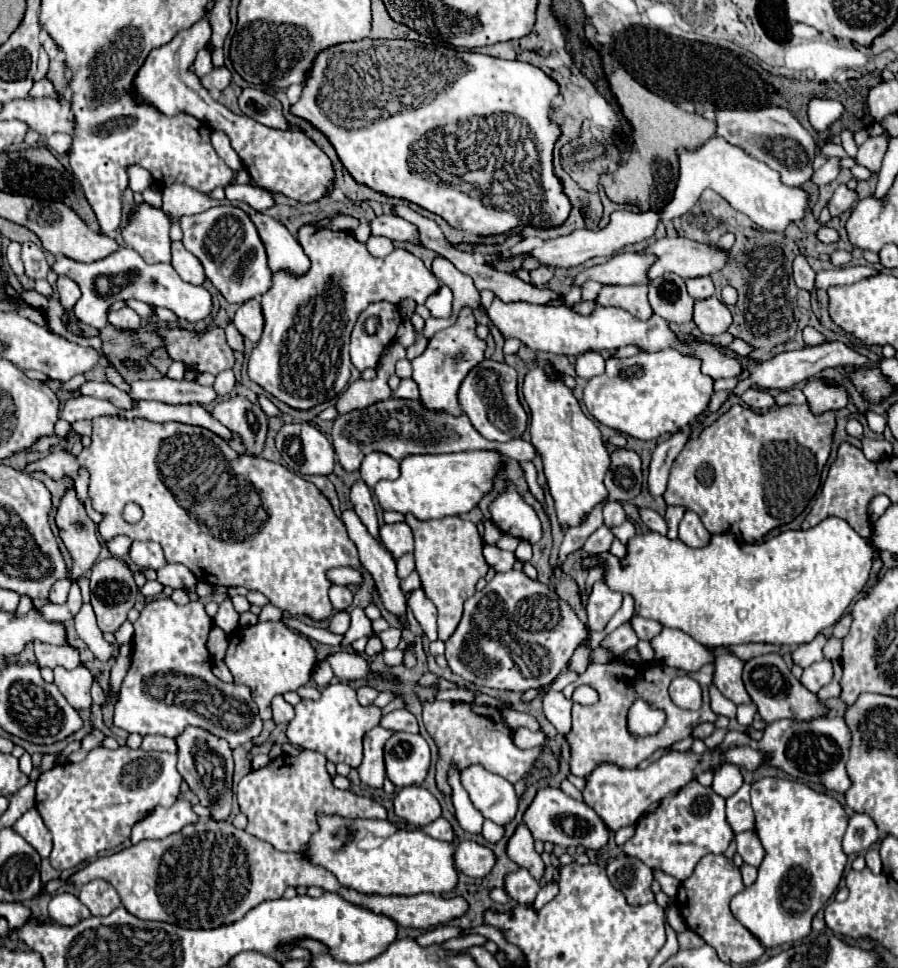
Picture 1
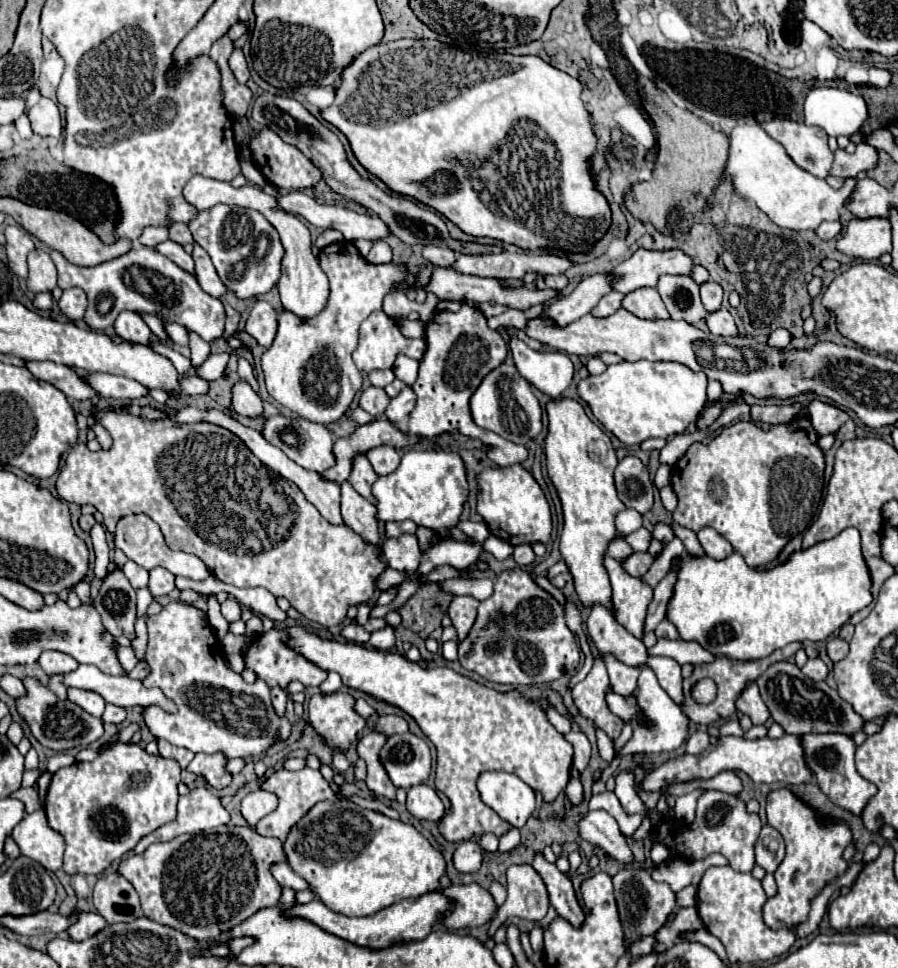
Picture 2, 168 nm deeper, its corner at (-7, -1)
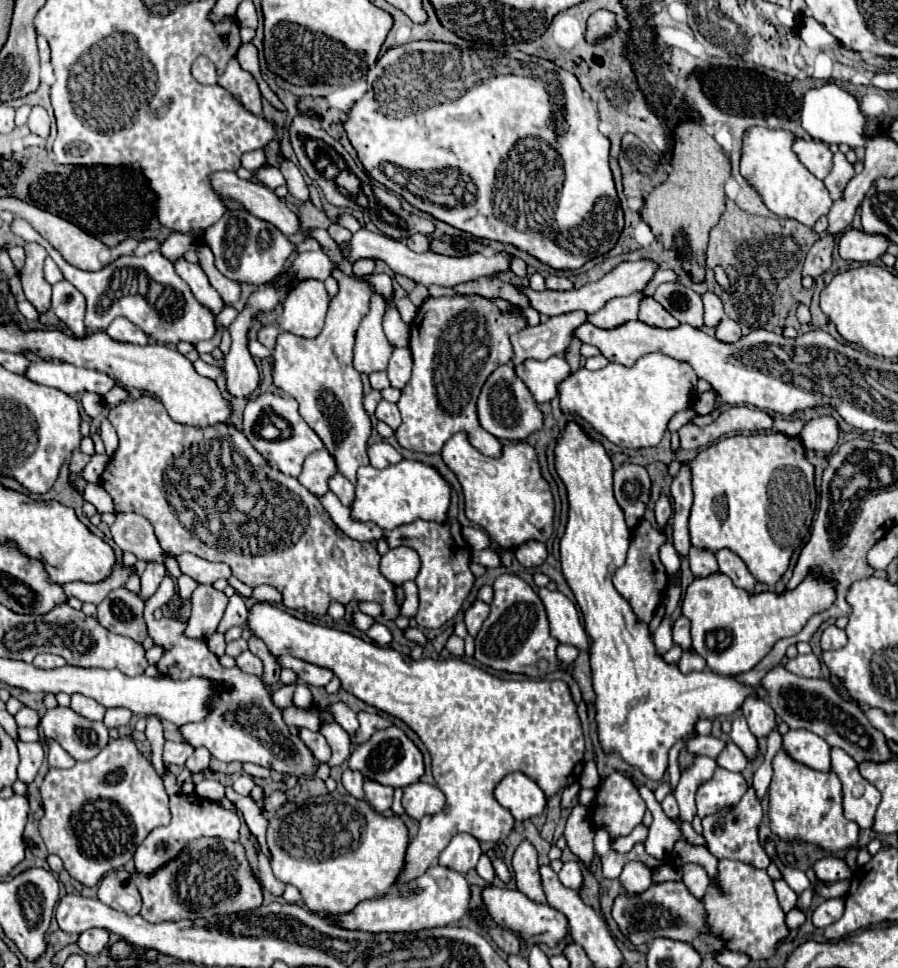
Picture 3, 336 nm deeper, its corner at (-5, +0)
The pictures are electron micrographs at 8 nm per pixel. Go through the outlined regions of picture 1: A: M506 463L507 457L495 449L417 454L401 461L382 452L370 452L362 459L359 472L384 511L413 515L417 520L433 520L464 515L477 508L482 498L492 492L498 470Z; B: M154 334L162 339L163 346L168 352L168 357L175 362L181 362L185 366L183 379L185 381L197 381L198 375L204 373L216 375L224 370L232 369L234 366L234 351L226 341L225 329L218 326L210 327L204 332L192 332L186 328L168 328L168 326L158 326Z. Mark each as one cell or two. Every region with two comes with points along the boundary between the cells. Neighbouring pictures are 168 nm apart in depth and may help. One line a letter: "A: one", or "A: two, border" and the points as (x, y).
A: two, border (400, 461), (397, 478), (380, 479), (373, 488)
B: one

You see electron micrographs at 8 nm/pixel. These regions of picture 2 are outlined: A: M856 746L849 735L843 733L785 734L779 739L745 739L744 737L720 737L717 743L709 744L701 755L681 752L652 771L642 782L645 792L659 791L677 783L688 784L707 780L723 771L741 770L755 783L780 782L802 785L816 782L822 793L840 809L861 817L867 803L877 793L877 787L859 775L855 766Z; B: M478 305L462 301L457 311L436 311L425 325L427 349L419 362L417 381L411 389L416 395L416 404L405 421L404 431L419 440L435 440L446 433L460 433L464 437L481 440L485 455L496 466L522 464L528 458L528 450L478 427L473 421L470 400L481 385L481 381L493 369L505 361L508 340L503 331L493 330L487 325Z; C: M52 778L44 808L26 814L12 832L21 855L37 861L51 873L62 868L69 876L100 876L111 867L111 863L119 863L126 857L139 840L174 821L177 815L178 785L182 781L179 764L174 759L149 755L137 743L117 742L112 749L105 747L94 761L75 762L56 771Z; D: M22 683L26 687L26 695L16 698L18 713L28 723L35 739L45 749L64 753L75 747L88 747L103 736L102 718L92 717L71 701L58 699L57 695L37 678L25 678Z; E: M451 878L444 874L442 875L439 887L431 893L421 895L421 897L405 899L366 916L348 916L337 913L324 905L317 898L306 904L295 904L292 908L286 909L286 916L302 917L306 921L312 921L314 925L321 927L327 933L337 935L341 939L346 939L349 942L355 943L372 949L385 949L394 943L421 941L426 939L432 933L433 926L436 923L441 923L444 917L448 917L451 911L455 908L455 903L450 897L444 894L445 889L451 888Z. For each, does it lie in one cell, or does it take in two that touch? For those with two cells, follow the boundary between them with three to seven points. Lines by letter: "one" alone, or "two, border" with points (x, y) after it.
A: two, border (802, 735), (800, 741), (804, 752), (805, 764), (815, 780)
B: one
C: two, border (43, 808), (46, 822), (62, 838), (64, 845), (62, 867)
D: one
E: one

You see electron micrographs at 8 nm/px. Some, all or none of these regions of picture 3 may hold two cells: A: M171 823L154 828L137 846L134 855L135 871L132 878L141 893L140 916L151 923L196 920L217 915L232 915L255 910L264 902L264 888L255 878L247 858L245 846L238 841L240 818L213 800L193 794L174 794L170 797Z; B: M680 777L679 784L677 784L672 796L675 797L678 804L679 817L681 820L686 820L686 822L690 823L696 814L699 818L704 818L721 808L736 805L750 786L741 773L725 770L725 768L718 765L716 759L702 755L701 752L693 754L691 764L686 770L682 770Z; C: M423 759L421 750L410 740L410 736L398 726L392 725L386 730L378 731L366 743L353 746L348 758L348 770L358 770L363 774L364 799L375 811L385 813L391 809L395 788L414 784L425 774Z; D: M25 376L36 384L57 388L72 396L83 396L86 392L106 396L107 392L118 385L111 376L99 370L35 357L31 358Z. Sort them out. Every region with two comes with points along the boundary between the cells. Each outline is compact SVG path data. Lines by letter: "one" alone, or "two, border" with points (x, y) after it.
A: two, border (237, 841), (201, 835), (190, 840), (172, 859), (152, 872), (135, 869)
B: two, border (719, 766), (710, 778), (696, 790), (696, 813)
C: two, border (364, 779), (374, 779), (394, 788)
D: one

